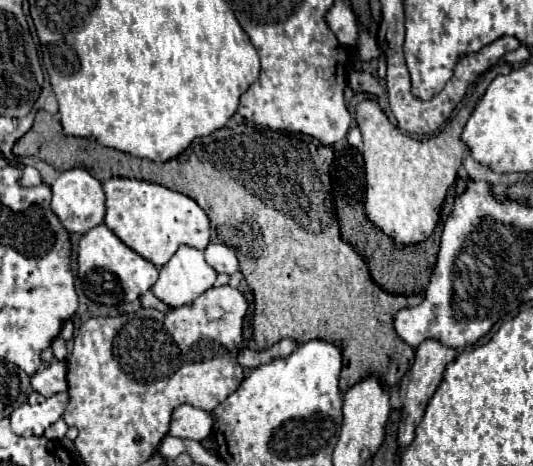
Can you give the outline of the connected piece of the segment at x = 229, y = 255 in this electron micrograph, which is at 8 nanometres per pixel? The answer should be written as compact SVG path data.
M209 244L205 250L205 260L219 274L235 274L239 270L239 262L235 250L225 244Z

